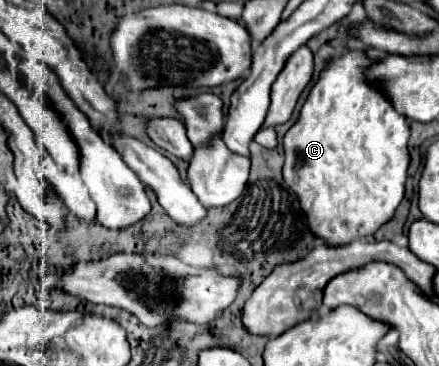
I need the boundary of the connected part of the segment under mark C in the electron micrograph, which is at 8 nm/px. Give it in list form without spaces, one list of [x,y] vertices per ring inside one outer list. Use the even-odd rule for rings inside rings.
[[[351,50],[329,60],[313,84],[299,120],[283,138],[285,188],[299,196],[309,228],[313,228],[313,232],[327,244],[347,244],[357,236],[363,238],[375,234],[375,230],[393,216],[405,196],[407,168],[411,164],[407,150],[409,122],[393,108],[385,92],[367,80],[367,70],[373,62],[375,58],[367,56],[365,50]]]

